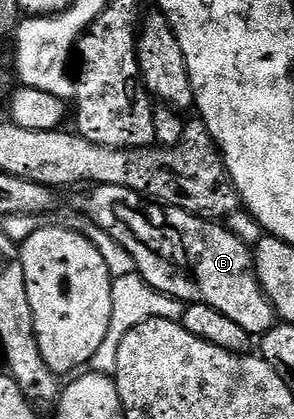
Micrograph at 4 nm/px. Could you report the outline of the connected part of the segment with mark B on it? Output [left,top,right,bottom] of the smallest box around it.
[84,185,278,337]

